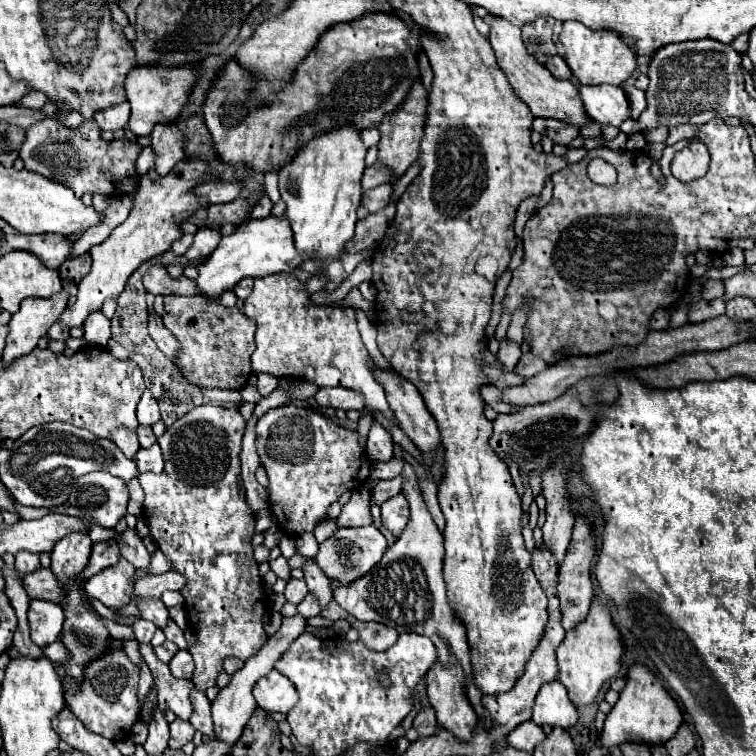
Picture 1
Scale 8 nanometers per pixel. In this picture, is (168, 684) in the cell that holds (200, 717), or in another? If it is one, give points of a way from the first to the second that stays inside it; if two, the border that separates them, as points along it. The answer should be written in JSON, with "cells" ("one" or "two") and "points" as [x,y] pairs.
{"cells":"two","points":[[189,721],[190,715],[193,711],[191,702],[191,692],[194,687]]}

